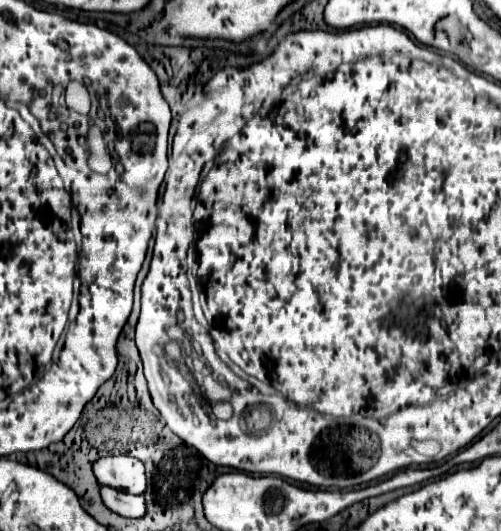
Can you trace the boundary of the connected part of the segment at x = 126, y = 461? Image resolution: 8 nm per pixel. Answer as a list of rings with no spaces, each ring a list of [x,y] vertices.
[[[108,456],[94,462],[94,474],[100,484],[124,490],[130,494],[146,492],[146,470],[144,464],[132,456]]]

